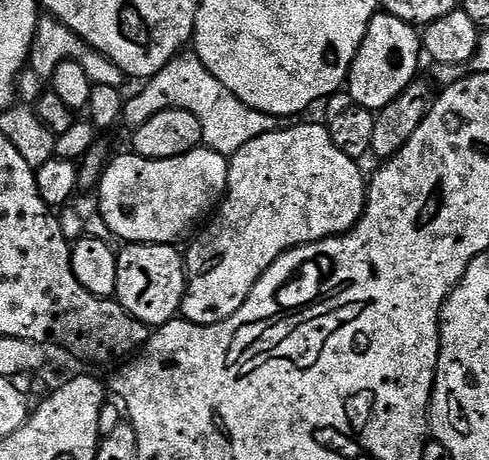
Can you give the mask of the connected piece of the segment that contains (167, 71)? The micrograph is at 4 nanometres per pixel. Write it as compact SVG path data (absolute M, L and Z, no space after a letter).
M185 51L171 58L158 73L152 74L146 81L149 82L125 102L123 125L126 125L126 130L143 127L147 119L168 109L191 111L191 115L199 119L201 135L207 139L208 148L214 149L222 157L230 158L244 145L251 143L251 139L259 139L259 135L274 128L274 118L247 107L235 95L231 95L231 91L227 91L227 87L223 87L223 83L219 83L219 79L215 79L215 75L203 67L196 52Z

